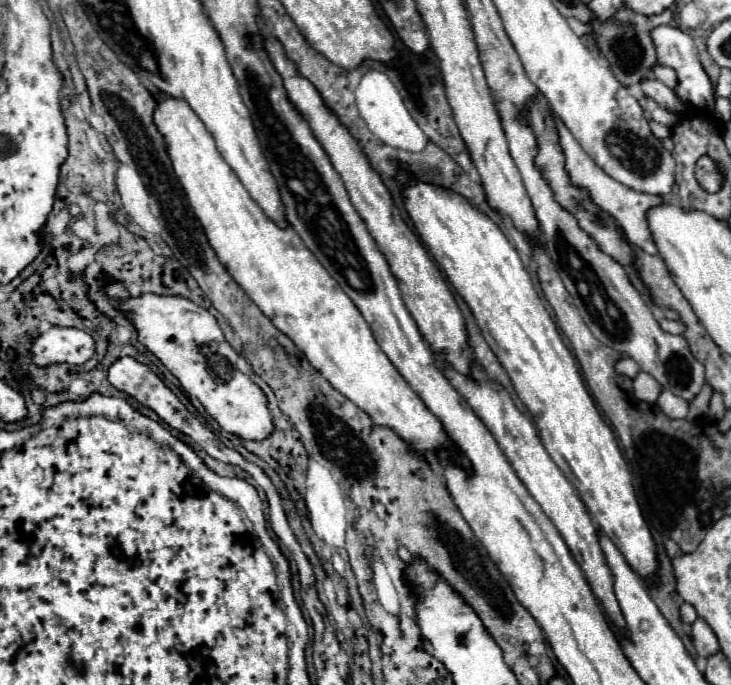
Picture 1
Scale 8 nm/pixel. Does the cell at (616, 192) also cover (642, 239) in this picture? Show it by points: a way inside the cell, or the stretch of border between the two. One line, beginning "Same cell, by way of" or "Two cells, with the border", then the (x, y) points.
Same cell, by way of (630, 215)

